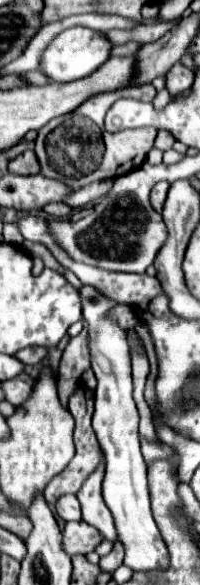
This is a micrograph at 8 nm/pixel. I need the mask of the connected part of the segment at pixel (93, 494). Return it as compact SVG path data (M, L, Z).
M101 457L101 465L99 469L95 469L87 481L83 483L83 487L77 491L77 499L81 503L81 511L83 511L83 519L97 527L99 533L103 535L103 539L117 539L117 531L113 525L113 517L107 509L107 505L103 503L103 495L101 495L101 481L103 481L103 457Z

